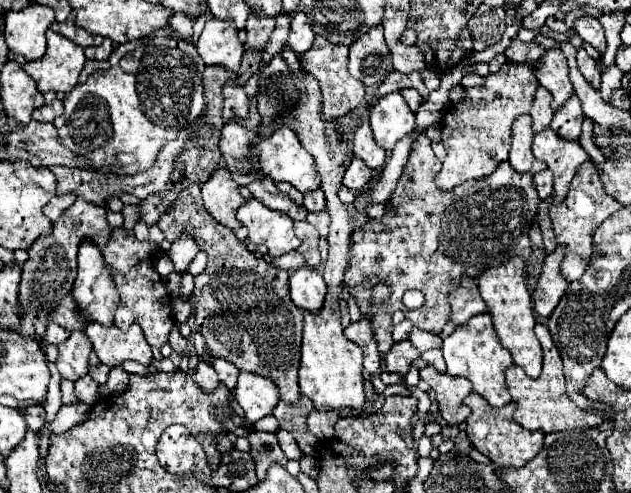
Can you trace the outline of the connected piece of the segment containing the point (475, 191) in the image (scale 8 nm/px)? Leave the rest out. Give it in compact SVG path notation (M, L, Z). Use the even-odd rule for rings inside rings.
M422 134L414 144L412 144L412 152L410 152L410 158L408 158L408 164L404 166L402 170L402 176L398 180L398 186L394 190L394 196L388 200L386 204L386 214L380 218L380 220L368 220L368 224L364 228L356 228L350 236L350 258L348 258L348 268L346 268L346 276L344 276L344 284L348 286L348 290L356 296L358 300L358 306L364 310L366 308L366 298L370 298L370 290L374 288L376 282L386 282L390 288L392 288L392 298L386 306L382 306L382 310L378 310L380 314L394 314L396 310L402 310L406 314L408 320L414 322L416 328L422 328L422 330L430 330L430 332L440 332L444 328L444 324L448 322L450 318L450 302L448 302L448 296L450 296L450 290L454 290L458 284L460 284L460 278L462 274L468 274L468 276L480 276L484 270L488 270L490 266L500 266L502 262L508 262L510 258L514 256L520 256L520 258L530 258L532 254L532 248L530 248L530 238L528 238L528 230L532 226L532 222L536 220L536 214L538 214L538 192L536 192L536 186L534 186L534 178L530 174L522 174L522 172L516 172L508 162L500 162L500 166L490 174L490 176L484 176L480 180L466 180L462 186L456 186L452 190L438 190L436 184L434 184L434 176L436 172L440 170L440 160L434 156L432 152L432 146L430 146L430 140ZM410 288L418 288L424 296L426 296L426 302L422 308L418 310L406 310L404 304L402 304L402 294Z

